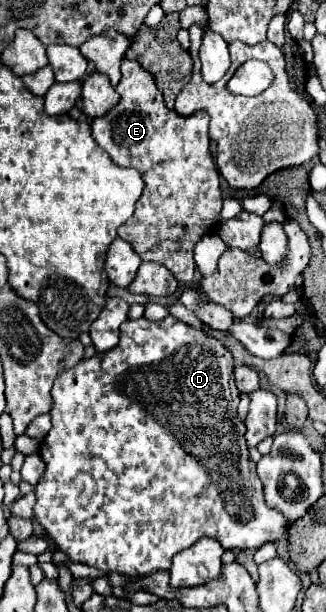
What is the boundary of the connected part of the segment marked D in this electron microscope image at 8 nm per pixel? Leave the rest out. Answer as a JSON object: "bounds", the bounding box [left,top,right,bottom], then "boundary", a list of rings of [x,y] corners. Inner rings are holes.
{"bounds":[33,316,289,576],"boundary":[[[167,316],[159,322],[151,322],[147,318],[125,320],[121,324],[121,340],[115,348],[107,352],[97,352],[93,358],[77,362],[73,368],[67,368],[57,374],[53,382],[53,408],[49,412],[53,428],[41,442],[41,458],[45,462],[45,474],[35,486],[37,502],[33,506],[35,520],[49,532],[59,552],[63,552],[75,564],[87,564],[91,568],[103,570],[105,574],[117,572],[121,576],[147,576],[159,570],[171,568],[171,558],[195,544],[199,538],[209,536],[215,538],[225,550],[235,548],[257,548],[267,542],[273,542],[281,536],[287,536],[289,520],[269,508],[263,500],[263,486],[255,472],[255,462],[249,458],[247,442],[245,442],[245,424],[237,418],[239,390],[233,380],[233,356],[225,350],[225,346],[211,338],[209,334],[191,328],[189,324]]]}

